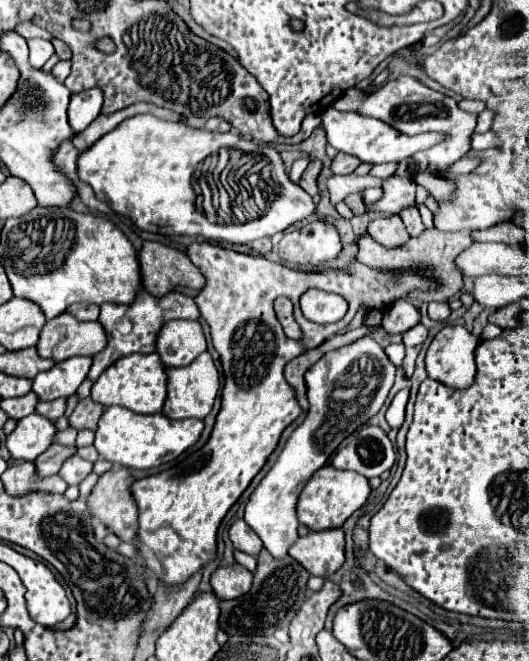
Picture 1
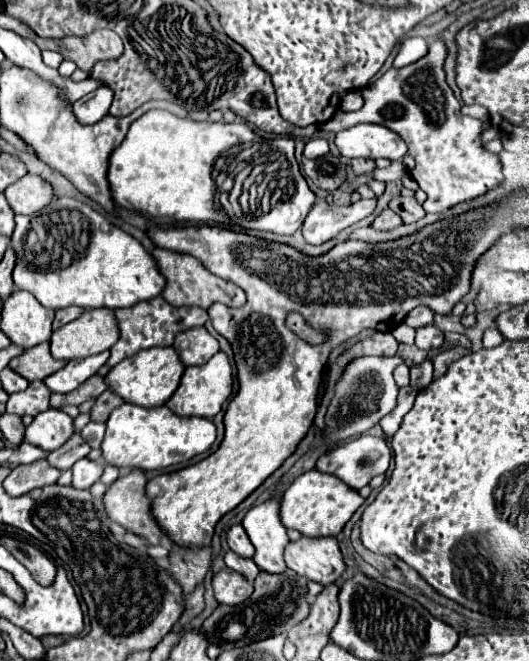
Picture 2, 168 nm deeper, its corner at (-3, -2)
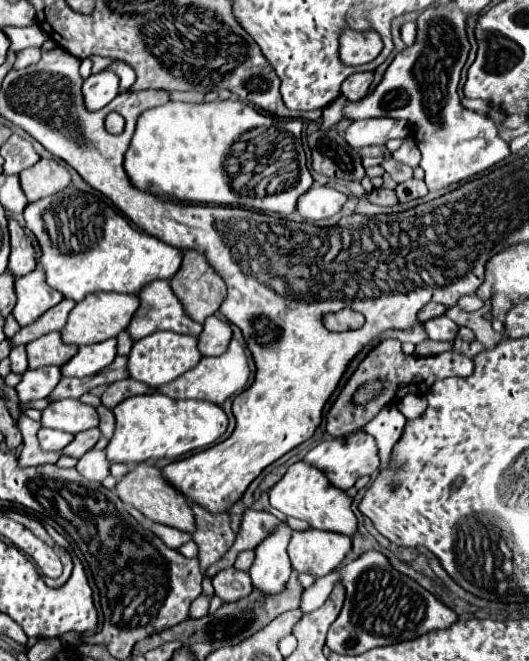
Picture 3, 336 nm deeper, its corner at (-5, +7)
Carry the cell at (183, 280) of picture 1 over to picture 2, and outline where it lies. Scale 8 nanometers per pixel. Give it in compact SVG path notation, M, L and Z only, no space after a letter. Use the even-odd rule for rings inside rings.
M154 248L152 256L156 258L160 272L166 276L166 286L162 290L162 298L172 304L172 306L200 306L204 310L208 310L214 302L222 302L226 306L242 306L244 304L244 292L232 284L226 282L218 276L214 276L212 272L208 272L202 262L198 262L194 256L188 254L178 254L178 252L170 252L170 250L162 250L162 248Z

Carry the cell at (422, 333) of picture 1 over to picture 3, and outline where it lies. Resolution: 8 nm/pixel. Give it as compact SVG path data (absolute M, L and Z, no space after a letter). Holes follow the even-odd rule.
M446 315L426 321L424 329L428 333L428 339L432 339L432 341L454 341L454 337L458 333L458 325L454 321L450 321Z

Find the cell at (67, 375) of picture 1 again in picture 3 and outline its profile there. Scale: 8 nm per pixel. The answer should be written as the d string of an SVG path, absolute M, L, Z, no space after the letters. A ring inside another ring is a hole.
M106 339L102 343L80 347L78 353L60 367L62 377L86 377L102 371L116 357L116 339Z

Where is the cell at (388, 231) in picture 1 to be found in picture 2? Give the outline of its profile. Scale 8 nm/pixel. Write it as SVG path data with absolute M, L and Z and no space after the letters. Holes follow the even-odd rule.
M386 208L386 210L382 210L378 216L376 216L376 220L374 220L374 228L376 230L390 230L390 228L396 228L396 226L400 226L402 224L402 218L398 218L398 214L394 214L390 208Z

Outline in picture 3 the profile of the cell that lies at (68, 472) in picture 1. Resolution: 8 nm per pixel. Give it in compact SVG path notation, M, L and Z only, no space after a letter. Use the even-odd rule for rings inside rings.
M90 449L78 459L76 471L88 481L102 481L104 477L108 477L108 467L110 467L110 461L106 459L106 453Z

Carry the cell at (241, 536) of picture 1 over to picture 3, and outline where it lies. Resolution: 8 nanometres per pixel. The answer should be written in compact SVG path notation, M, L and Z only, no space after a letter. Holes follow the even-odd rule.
M246 511L244 517L242 517L242 523L240 523L240 531L236 535L236 541L234 545L228 550L226 555L216 563L212 565L206 575L214 575L218 573L220 569L226 569L234 563L238 553L244 551L244 549L256 549L258 543L266 537L266 533L270 533L274 529L274 525L278 523L278 519L266 511Z

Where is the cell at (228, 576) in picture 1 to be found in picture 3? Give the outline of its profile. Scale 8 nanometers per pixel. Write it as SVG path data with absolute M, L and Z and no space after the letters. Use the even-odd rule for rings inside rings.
M234 567L222 569L212 577L212 585L216 595L224 601L224 603L232 603L238 601L242 597L246 597L252 591L252 581L248 577L246 571L238 571Z

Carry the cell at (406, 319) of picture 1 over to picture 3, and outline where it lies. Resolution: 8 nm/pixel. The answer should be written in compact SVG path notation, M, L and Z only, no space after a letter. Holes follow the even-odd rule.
M428 303L428 305L424 305L424 307L420 309L420 313L418 313L418 321L420 321L420 323L424 323L424 321L428 321L428 319L440 317L444 311L446 311L446 307L444 307L444 305Z

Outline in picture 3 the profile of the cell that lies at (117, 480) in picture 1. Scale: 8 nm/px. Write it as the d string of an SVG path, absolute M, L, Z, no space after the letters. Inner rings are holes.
M148 463L136 465L116 483L114 491L120 497L120 501L132 505L134 509L138 509L144 517L152 521L174 527L178 531L186 531L186 533L194 531L194 515L192 515L190 503L172 485L164 481L164 477L160 475L160 469L156 469L154 465L148 465Z

